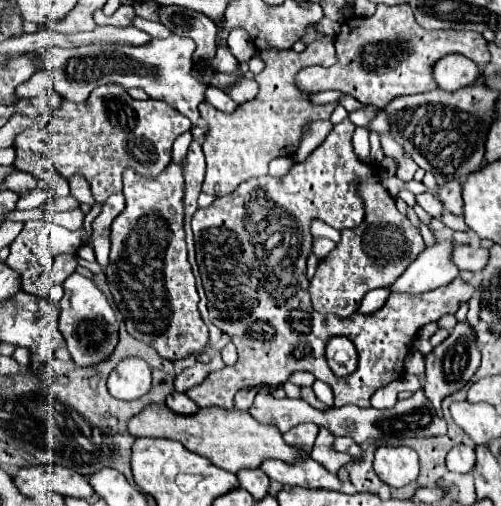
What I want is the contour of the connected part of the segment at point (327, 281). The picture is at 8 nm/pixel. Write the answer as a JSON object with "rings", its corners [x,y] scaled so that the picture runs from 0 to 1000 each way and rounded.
{"rings":[[[737,348],[717,360],[713,372],[725,407],[729,435],[705,455],[685,455],[681,478],[645,510],[621,553],[617,581],[625,609],[641,621],[677,621],[685,628],[713,617],[725,585],[749,569],[780,565],[808,530],[848,494],[848,478],[836,455],[800,423],[780,383],[760,368],[760,352]]]}

